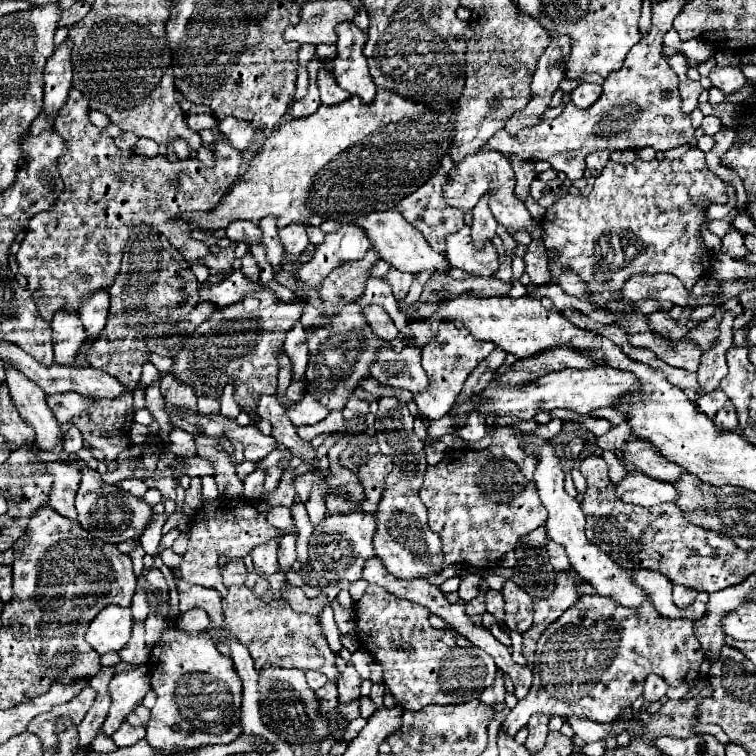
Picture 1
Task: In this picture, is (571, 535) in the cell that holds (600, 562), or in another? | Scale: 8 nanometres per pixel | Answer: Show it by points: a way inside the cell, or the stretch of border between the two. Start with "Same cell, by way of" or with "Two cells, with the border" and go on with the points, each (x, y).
Same cell, by way of (597, 563)

